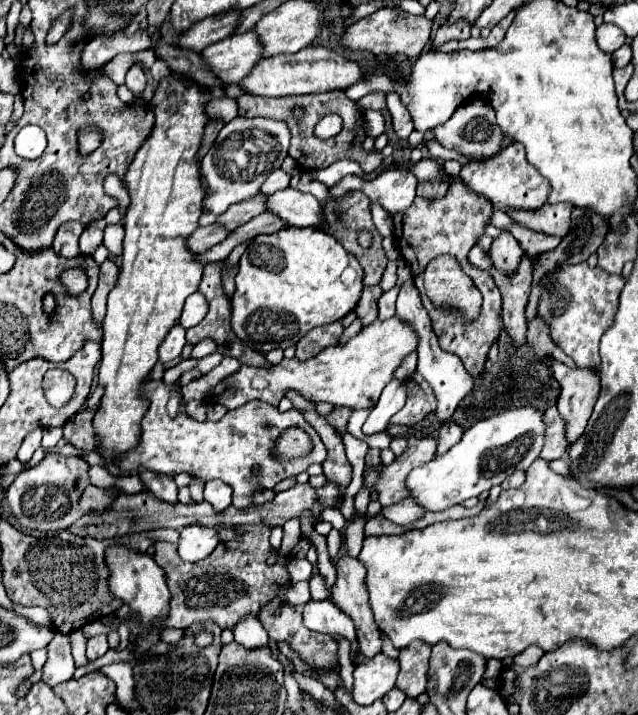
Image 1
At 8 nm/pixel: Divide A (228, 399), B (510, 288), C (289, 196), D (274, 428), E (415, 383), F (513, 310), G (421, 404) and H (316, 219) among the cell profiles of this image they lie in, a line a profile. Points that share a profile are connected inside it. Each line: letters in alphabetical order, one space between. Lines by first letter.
A
B F
C H
D
E G

